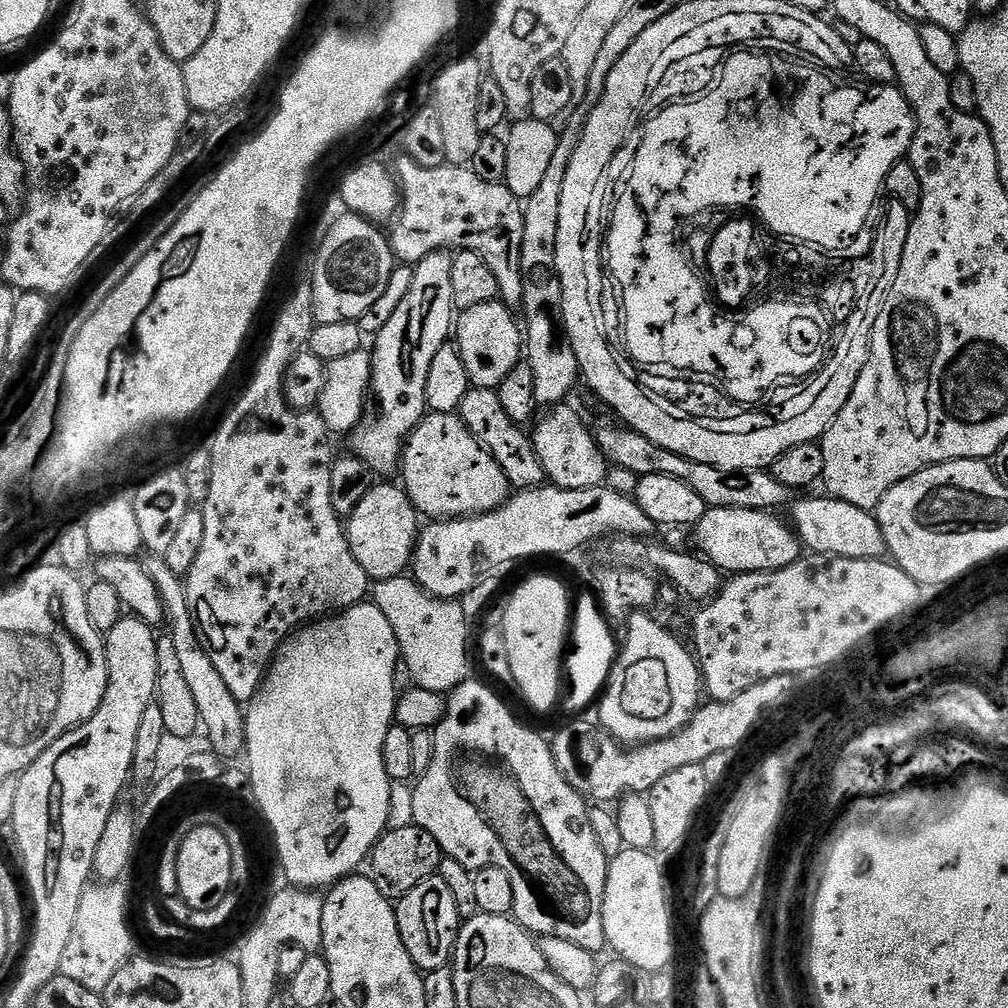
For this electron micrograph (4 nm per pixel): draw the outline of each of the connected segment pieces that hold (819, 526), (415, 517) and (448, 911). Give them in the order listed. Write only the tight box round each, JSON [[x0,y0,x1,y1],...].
[[790,494,888,560],[347,482,421,581],[395,874,462,974]]

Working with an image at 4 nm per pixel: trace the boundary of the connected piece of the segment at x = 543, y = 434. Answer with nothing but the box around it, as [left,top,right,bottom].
[531,402,610,490]

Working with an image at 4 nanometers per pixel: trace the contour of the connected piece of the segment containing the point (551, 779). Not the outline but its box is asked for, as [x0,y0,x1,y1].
[412,678,609,954]

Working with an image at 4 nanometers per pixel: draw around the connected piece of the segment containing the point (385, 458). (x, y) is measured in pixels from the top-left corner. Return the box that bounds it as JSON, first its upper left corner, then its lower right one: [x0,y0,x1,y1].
[350,251,454,473]

